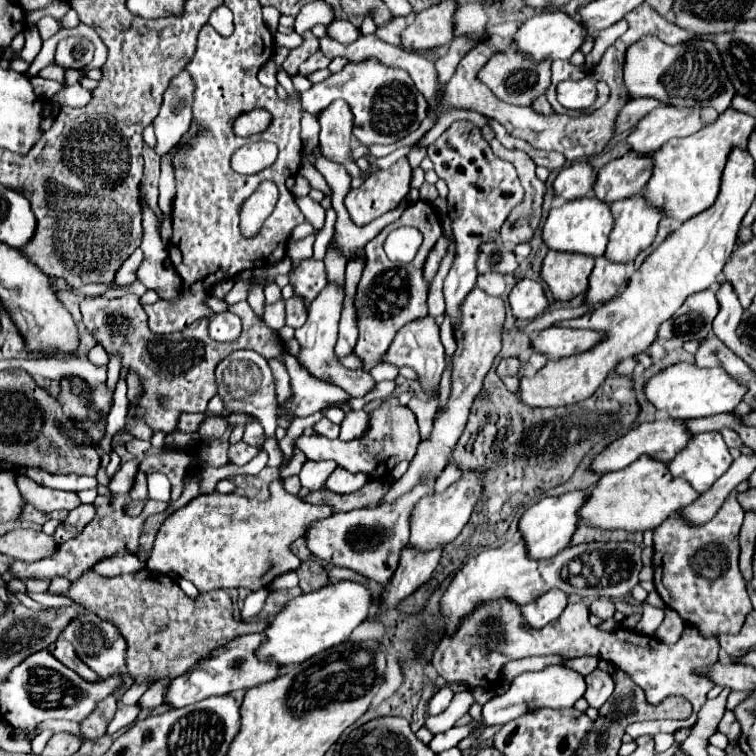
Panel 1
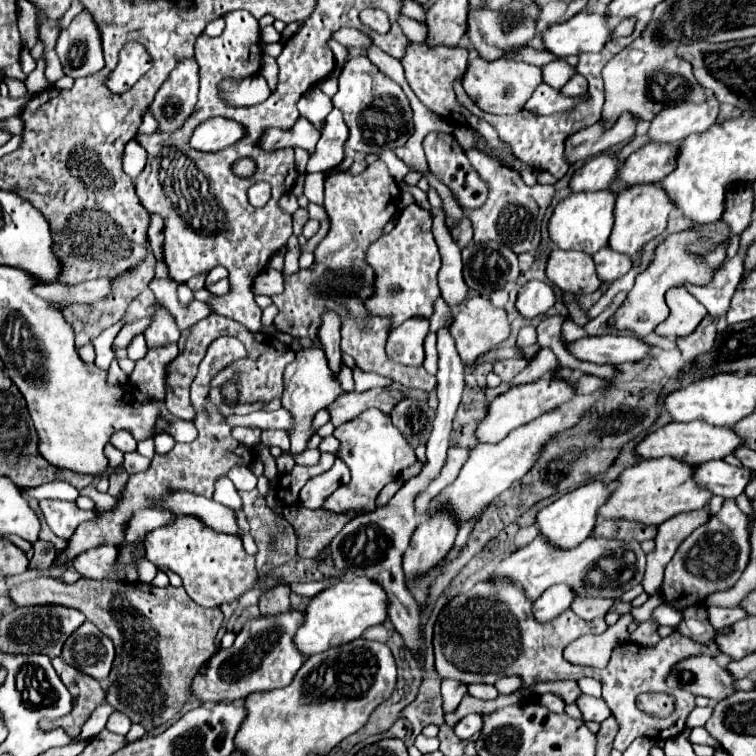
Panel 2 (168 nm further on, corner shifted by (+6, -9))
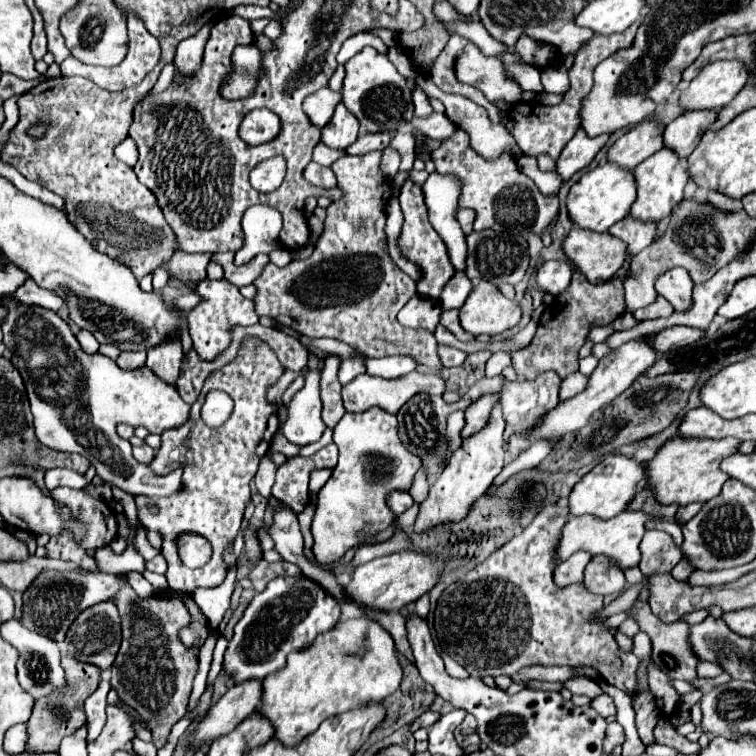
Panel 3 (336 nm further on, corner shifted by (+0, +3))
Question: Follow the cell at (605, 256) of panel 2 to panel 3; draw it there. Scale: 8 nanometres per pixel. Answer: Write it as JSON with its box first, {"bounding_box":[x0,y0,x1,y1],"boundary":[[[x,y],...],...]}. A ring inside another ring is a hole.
{"bounding_box":[609,216,657,256],"boundary":[[[627,216],[619,224],[613,224],[609,228],[609,234],[623,240],[627,244],[629,256],[635,256],[635,254],[639,254],[639,250],[647,248],[653,242],[655,228],[657,228],[657,224],[653,224],[653,222],[639,222],[639,220],[633,220],[631,216]]]}

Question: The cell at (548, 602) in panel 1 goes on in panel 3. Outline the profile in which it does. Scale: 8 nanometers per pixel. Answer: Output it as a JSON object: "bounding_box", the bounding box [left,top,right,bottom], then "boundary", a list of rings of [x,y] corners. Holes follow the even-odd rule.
{"bounding_box":[555,552,591,588],"boundary":[[[575,552],[569,560],[565,560],[563,564],[559,564],[555,568],[555,584],[559,588],[571,586],[571,584],[579,584],[583,580],[583,572],[587,562],[591,560],[591,556],[587,552]]]}

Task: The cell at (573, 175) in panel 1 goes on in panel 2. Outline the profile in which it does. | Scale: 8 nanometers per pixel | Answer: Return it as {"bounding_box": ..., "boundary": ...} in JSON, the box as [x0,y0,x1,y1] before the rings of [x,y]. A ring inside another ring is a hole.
{"bounding_box":[571,152,621,192],"boundary":[[[615,152],[595,156],[595,158],[587,160],[585,166],[573,174],[571,190],[573,192],[605,190],[617,178],[619,168],[621,168],[621,162],[619,162],[619,156]]]}

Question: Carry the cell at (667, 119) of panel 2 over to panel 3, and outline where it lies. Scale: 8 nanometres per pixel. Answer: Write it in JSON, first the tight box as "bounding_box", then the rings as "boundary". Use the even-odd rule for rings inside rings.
{"bounding_box":[679,60,747,110],"boundary":[[[717,60],[707,64],[691,84],[681,90],[679,106],[689,110],[721,110],[745,86],[747,70],[737,60]]]}

